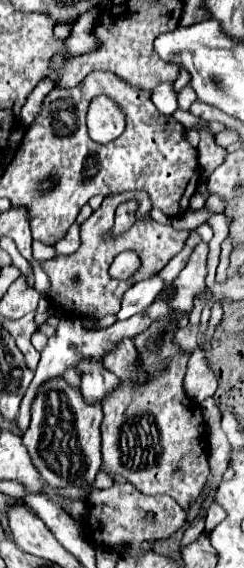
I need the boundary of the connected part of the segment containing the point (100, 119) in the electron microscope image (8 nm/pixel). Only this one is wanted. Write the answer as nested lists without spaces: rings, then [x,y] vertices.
[[[95,97],[87,111],[89,137],[97,143],[109,143],[121,135],[126,126],[125,115],[109,97]]]

